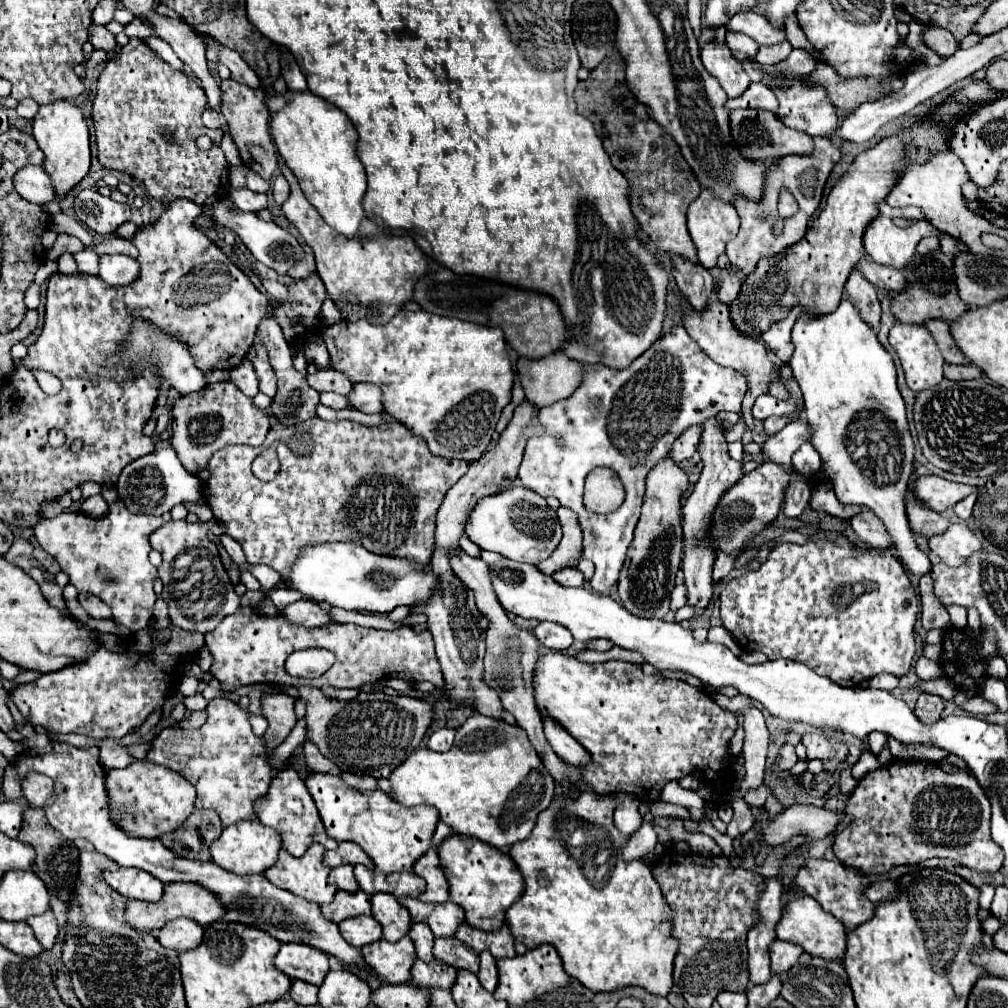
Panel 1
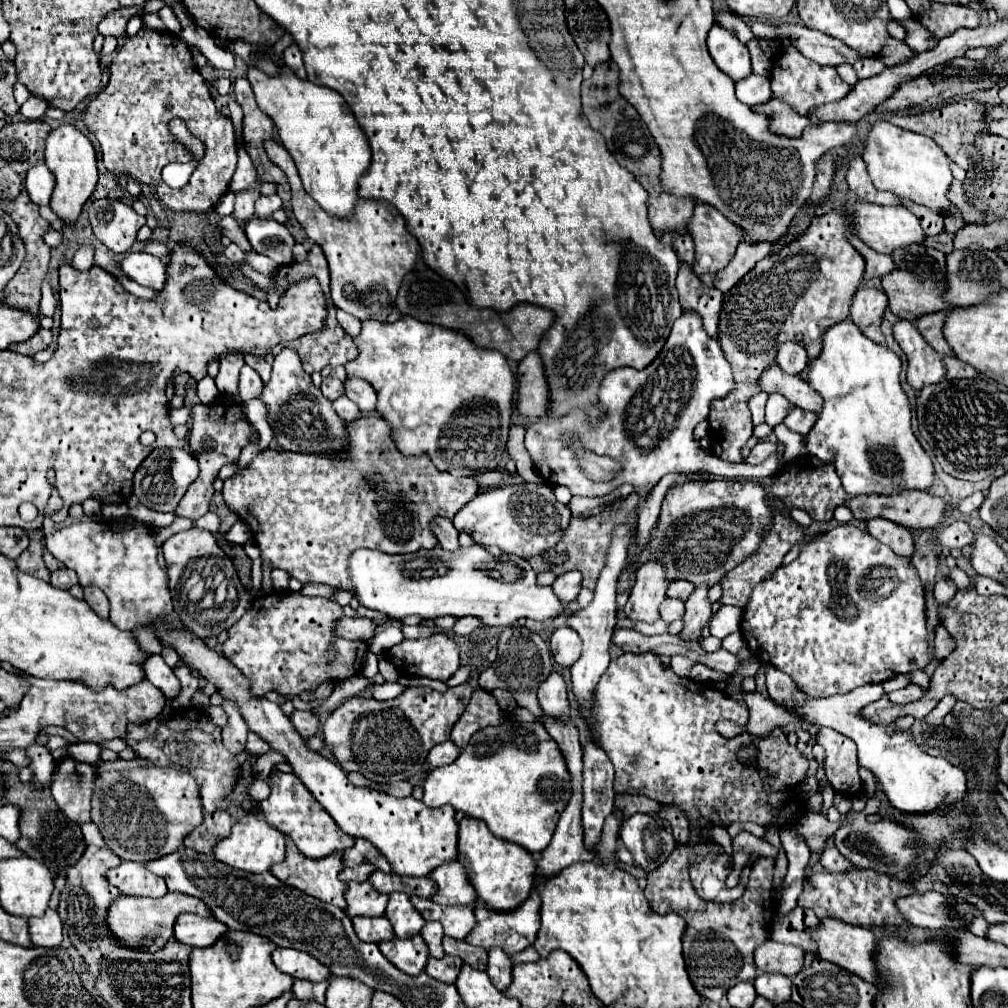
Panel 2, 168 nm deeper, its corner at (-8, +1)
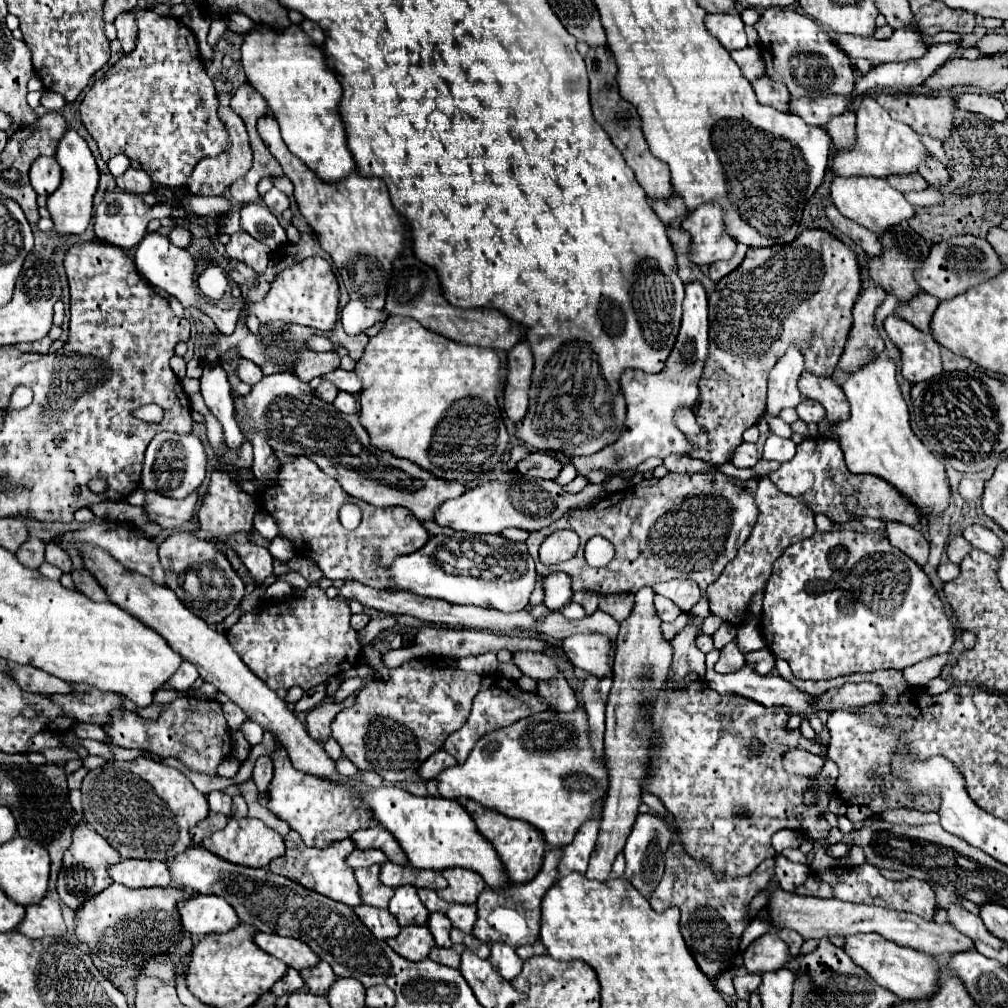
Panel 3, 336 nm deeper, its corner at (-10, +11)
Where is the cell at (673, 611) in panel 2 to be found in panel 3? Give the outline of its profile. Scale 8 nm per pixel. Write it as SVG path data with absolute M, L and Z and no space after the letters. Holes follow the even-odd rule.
M655 597L655 613L661 621L665 623L671 623L681 611L675 607L675 603L671 603L669 599L661 599L661 597Z

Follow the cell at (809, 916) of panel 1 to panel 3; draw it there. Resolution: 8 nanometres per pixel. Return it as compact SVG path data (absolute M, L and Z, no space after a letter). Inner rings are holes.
M859 933L853 937L847 937L845 945L847 955L859 963L881 987L889 989L903 1001L919 1001L927 999L929 995L935 995L939 989L939 963L935 957L925 955L923 951L915 951L911 947L901 947L889 939L883 939L877 933Z

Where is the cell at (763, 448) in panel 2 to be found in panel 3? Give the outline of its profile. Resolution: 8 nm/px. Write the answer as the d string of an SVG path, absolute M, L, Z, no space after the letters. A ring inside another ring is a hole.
M741 443L741 447L735 449L731 463L739 469L747 469L753 467L757 463L757 447L753 443Z

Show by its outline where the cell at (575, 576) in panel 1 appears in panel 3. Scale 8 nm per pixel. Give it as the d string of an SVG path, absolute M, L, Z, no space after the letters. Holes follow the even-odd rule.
M551 573L543 579L543 591L545 591L545 607L549 611L557 611L565 607L571 601L571 577L563 573Z

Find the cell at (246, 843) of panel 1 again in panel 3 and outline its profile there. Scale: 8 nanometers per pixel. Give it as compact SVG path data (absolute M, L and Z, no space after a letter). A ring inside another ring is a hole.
M231 817L227 827L223 831L215 831L213 835L205 837L201 843L207 851L211 851L213 855L219 855L231 863L237 865L247 865L247 867L267 867L273 859L283 857L285 855L285 845L283 845L283 837L269 829L263 821L259 819L251 819L251 817Z

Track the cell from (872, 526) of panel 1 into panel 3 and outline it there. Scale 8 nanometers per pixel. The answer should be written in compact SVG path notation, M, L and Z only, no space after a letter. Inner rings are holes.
M887 523L887 539L893 547L901 549L907 557L911 557L919 567L923 567L929 559L929 541L911 525L903 523Z

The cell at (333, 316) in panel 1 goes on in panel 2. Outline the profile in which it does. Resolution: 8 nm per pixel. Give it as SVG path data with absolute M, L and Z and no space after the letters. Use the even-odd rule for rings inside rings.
M337 309L337 321L351 337L353 337L353 333L359 333L359 329L361 329L361 321L357 317L341 311L341 309Z

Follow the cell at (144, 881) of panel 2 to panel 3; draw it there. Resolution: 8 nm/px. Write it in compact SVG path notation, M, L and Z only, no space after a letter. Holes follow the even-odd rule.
M123 859L117 865L109 867L109 875L115 883L141 889L141 887L167 887L171 881L169 869L163 861L141 861L141 859Z

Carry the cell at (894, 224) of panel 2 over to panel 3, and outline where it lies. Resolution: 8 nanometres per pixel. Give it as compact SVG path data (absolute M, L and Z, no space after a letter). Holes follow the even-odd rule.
M833 177L831 201L847 219L853 219L855 223L863 225L865 229L869 229L877 235L883 233L887 227L907 221L907 219L911 219L911 215L915 215L913 205L909 205L905 201L903 193L893 189L887 183L887 179L879 179L879 177L849 177L849 179Z

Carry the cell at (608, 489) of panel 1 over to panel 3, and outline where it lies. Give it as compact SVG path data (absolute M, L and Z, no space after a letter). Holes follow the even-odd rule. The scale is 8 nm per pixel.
M669 473L657 483L631 485L623 491L605 495L595 505L571 509L549 527L533 531L525 543L535 559L537 573L567 573L571 577L573 593L637 593L645 585L669 579L691 579L705 591L737 555L757 521L757 507L753 501L755 483L757 479L741 481L723 473ZM559 529L571 529L579 535L579 551L565 563L545 567L541 561L537 561L539 545L545 537ZM595 535L601 535L615 545L615 559L601 569L589 567L583 557L585 543Z

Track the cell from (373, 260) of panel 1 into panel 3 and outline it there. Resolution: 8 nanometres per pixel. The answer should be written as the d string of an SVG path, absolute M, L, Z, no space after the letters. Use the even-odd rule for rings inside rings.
M261 117L257 127L265 147L281 163L285 177L289 177L295 185L295 201L299 205L299 211L317 233L321 249L331 255L337 271L343 277L349 297L367 303L367 307L371 309L383 309L387 275L391 275L391 263L399 257L403 249L405 233L401 219L391 205L385 181L379 177L365 177L359 175L359 171L353 171L337 183L325 183L287 149L281 139L279 125L273 117Z

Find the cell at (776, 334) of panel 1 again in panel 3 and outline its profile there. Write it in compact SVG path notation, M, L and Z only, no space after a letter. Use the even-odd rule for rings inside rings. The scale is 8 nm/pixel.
M789 349L769 375L769 393L767 393L767 413L777 417L785 407L797 407L801 403L801 393L797 381L803 371L803 355L799 349Z

